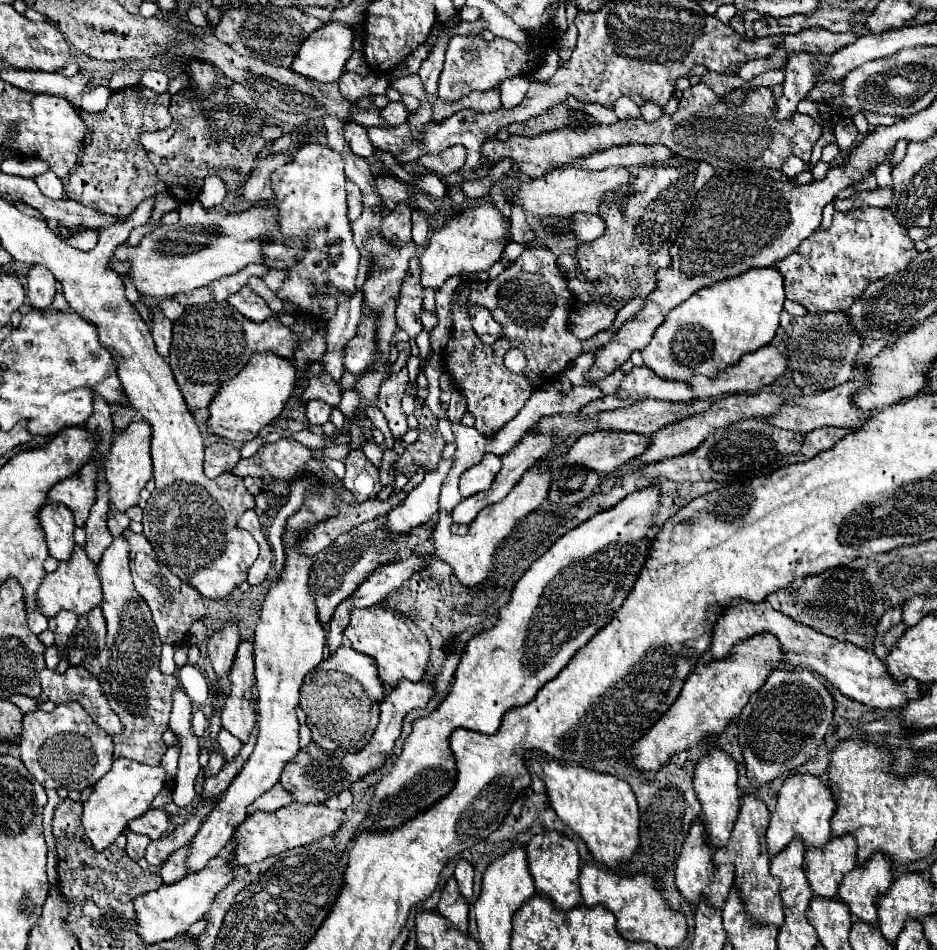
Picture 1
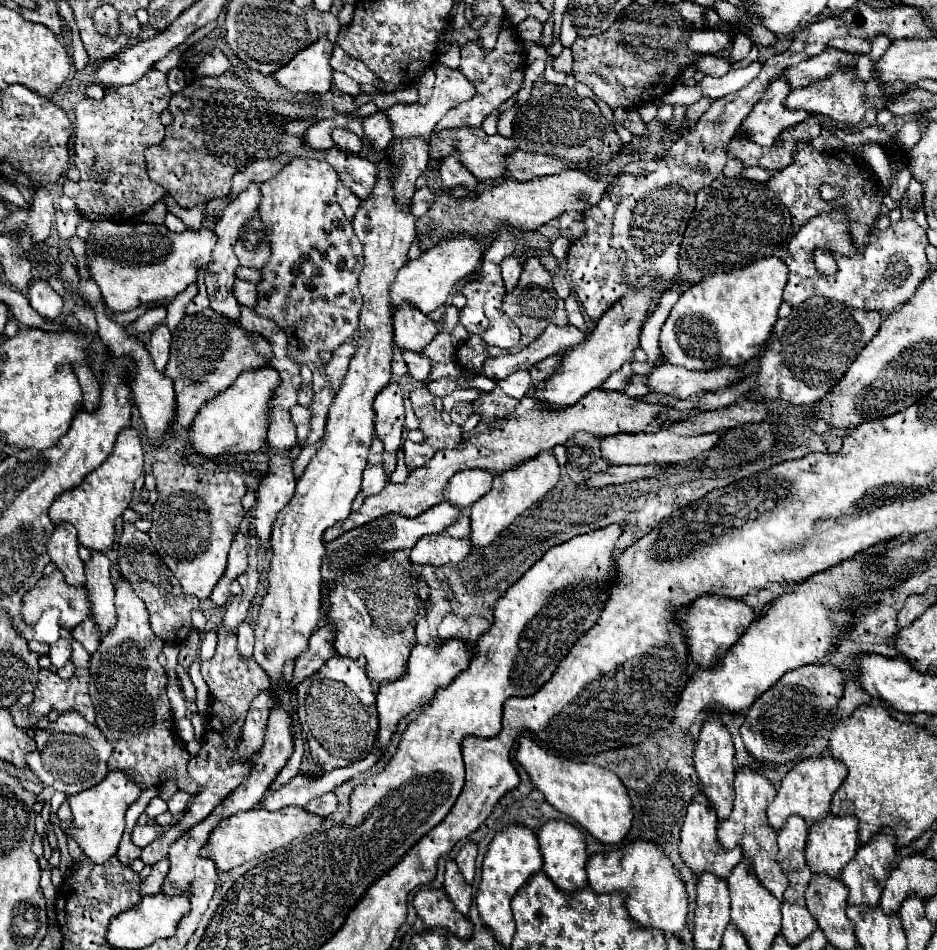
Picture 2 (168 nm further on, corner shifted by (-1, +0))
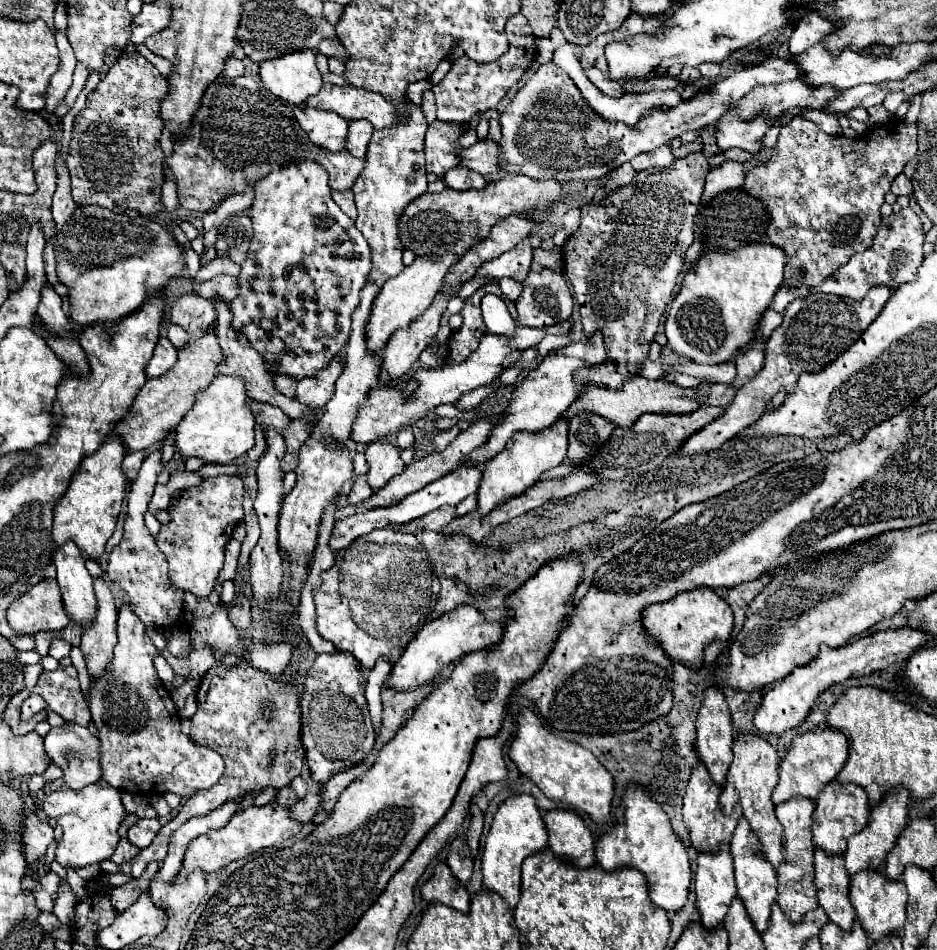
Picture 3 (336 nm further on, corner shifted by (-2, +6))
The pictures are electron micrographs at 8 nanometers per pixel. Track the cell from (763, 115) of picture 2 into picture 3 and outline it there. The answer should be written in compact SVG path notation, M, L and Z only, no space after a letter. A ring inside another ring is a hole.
M734 112L732 114L722 114L720 120L716 122L716 146L720 148L720 152L726 152L730 148L740 148L744 152L756 154L762 144L762 138L766 134L766 130L770 128L770 118L758 116L756 120L740 120Z

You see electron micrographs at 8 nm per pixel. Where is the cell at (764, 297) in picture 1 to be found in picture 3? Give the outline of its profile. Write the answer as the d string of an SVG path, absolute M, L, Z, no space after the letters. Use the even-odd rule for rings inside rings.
M754 242L740 250L702 254L686 272L678 296L670 304L664 328L668 344L698 364L722 364L744 350L784 280L786 254L774 244Z

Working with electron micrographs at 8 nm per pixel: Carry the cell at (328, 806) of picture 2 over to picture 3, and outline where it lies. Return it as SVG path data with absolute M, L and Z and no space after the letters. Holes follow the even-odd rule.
M306 794L304 798L300 798L292 808L290 814L294 820L298 820L300 824L306 824L308 820L312 820L312 816L316 814L316 808L320 804L320 794Z

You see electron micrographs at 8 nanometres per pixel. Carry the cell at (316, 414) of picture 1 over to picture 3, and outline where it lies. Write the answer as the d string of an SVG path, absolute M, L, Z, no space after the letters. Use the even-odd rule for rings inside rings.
M248 400L248 406L250 406L258 426L260 426L260 422L264 422L264 426L276 426L278 430L284 430L290 424L290 418L282 410L274 408L270 404L258 404L254 400Z

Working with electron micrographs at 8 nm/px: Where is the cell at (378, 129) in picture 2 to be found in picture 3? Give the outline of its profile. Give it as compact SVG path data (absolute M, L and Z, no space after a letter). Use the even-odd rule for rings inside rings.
M364 120L350 122L348 124L348 146L346 146L346 150L356 158L364 158L372 130L374 128L370 122L364 122Z

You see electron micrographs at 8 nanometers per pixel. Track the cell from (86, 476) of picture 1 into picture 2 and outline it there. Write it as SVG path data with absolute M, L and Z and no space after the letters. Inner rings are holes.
M125 428L117 438L111 456L97 470L89 472L79 486L63 492L51 504L51 508L49 508L51 522L53 524L59 524L63 520L71 522L77 528L79 542L85 548L95 548L99 552L109 550L115 540L113 524L123 514L123 510L129 508L129 504L133 500L133 492L135 492L135 480L145 474L143 466L145 466L145 456L143 456L139 430Z

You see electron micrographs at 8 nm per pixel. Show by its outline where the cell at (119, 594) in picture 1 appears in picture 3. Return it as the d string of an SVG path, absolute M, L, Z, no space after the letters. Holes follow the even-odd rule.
M124 604L118 614L118 642L114 646L112 670L108 670L102 678L90 684L90 712L92 712L92 722L96 724L100 732L100 744L102 744L100 746L102 780L106 780L110 786L122 792L146 794L146 796L174 792L174 794L180 794L182 798L188 798L198 790L214 786L224 774L224 762L222 762L222 756L216 754L214 750L196 746L190 736L182 734L180 722L178 722L180 720L178 710L168 690L164 690L152 664L158 650L146 638L144 630L146 626L132 612L132 606Z

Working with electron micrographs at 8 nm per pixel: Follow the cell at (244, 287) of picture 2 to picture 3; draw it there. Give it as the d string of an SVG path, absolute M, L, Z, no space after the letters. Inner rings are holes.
M222 274L222 276L216 276L216 278L208 280L208 282L198 284L194 288L194 292L198 296L206 298L206 300L212 300L212 302L214 302L214 298L222 298L222 300L230 302L232 298L238 296L238 280L232 278L232 276Z

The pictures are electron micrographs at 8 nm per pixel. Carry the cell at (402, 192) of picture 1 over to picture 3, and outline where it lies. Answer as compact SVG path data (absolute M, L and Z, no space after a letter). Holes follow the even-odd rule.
M222 76L214 80L186 138L176 140L174 154L166 160L176 176L180 206L192 212L212 212L228 194L244 194L246 186L252 186L272 170L304 160L324 166L332 190L348 190L362 172L364 160L354 158L346 150L330 152L314 146L298 126L292 110L294 104L278 100L252 78L240 76L228 84Z

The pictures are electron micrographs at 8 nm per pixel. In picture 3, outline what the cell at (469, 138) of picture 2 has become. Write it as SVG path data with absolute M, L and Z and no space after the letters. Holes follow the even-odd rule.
M432 122L428 126L428 134L424 140L424 154L426 154L426 172L432 172L436 176L442 176L450 168L458 164L456 150L458 138L462 136L462 128L458 124L450 122Z

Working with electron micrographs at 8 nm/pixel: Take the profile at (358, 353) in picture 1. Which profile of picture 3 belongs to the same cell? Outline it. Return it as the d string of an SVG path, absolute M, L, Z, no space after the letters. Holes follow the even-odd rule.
M332 360L324 370L320 370L316 376L312 378L304 378L298 382L296 386L296 394L294 398L300 404L306 404L308 408L316 408L322 410L326 406L326 402L332 398L334 394L334 382L336 378L342 374L342 364L340 360Z

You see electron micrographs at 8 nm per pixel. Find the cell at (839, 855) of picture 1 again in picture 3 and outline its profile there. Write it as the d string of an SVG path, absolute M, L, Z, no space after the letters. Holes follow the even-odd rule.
M832 780L828 788L824 788L824 794L816 798L816 810L814 810L814 822L812 822L812 838L814 846L822 848L828 854L844 854L846 850L846 838L852 834L858 834L864 824L870 818L870 806L868 806L868 794L860 790L856 784L842 784L838 780Z

